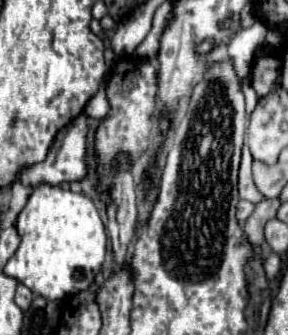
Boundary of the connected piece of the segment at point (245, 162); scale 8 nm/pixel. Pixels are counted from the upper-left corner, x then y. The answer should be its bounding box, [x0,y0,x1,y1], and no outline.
[239,146,263,204]

